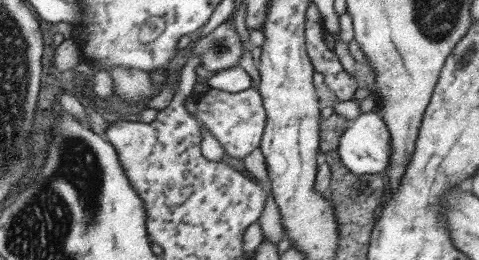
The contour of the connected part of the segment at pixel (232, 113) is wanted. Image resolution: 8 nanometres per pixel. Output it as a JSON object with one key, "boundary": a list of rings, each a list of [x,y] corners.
{"boundary":[[[210,87],[197,101],[197,116],[207,129],[216,136],[235,159],[245,159],[251,152],[262,146],[268,116],[265,102],[259,89],[250,88],[241,92],[225,92]]]}

